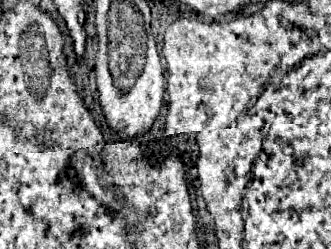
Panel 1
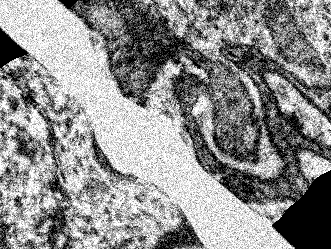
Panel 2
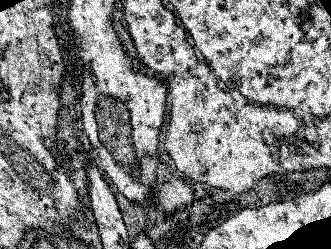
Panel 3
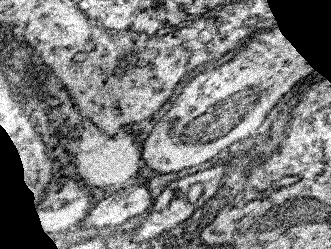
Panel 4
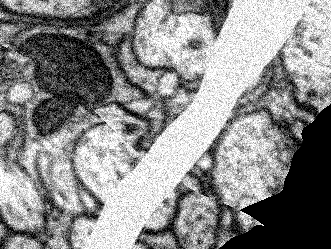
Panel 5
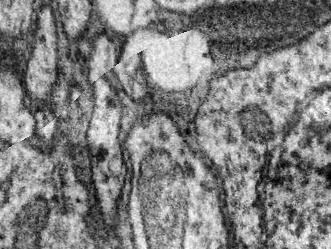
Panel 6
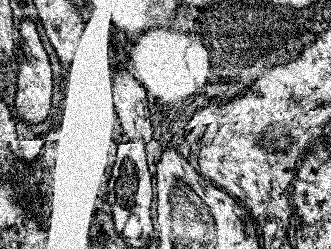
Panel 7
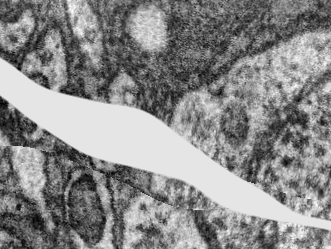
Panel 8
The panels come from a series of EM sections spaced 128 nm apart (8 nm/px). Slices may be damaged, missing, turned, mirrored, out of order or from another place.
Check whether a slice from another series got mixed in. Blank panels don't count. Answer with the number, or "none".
5

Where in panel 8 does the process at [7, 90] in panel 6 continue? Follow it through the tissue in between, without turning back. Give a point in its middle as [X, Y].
[29, 159]

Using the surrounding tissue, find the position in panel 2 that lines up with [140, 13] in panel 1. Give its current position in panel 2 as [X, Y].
[255, 179]

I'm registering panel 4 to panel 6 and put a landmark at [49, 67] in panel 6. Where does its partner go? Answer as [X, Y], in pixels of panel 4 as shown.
[158, 248]

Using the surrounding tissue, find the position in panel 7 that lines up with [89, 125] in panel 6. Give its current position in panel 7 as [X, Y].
[47, 131]

